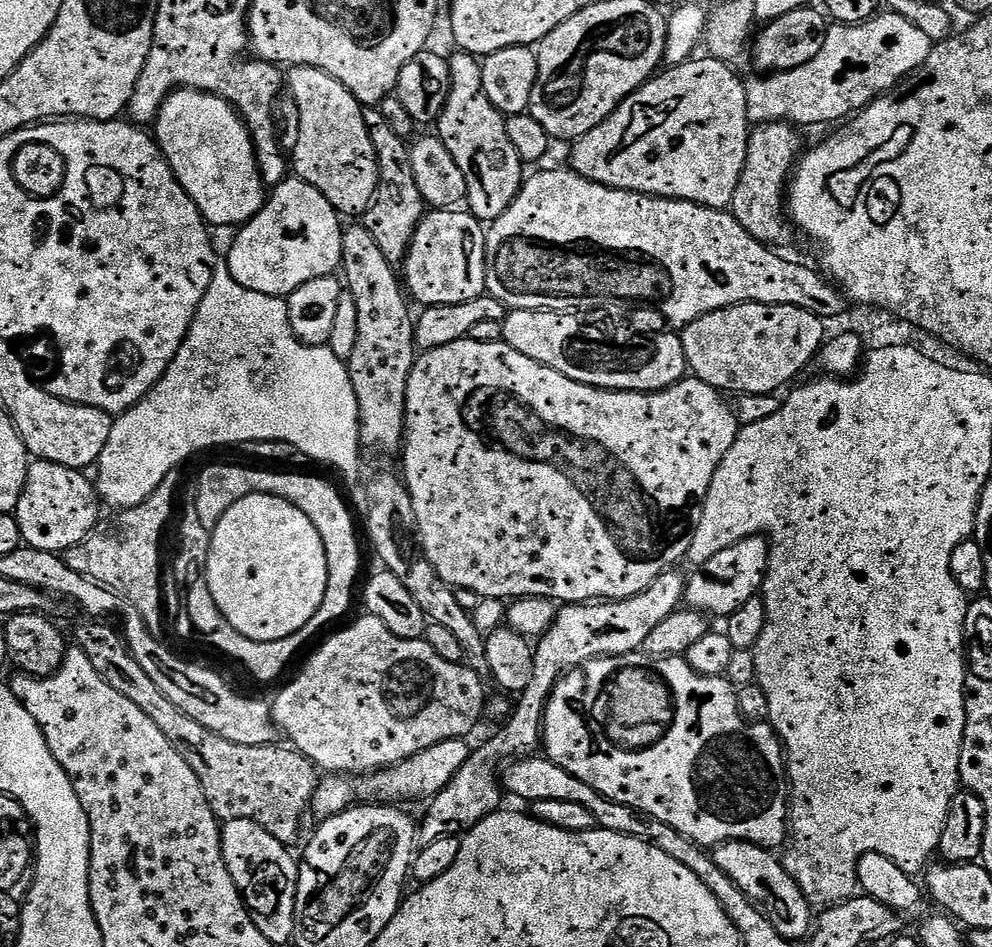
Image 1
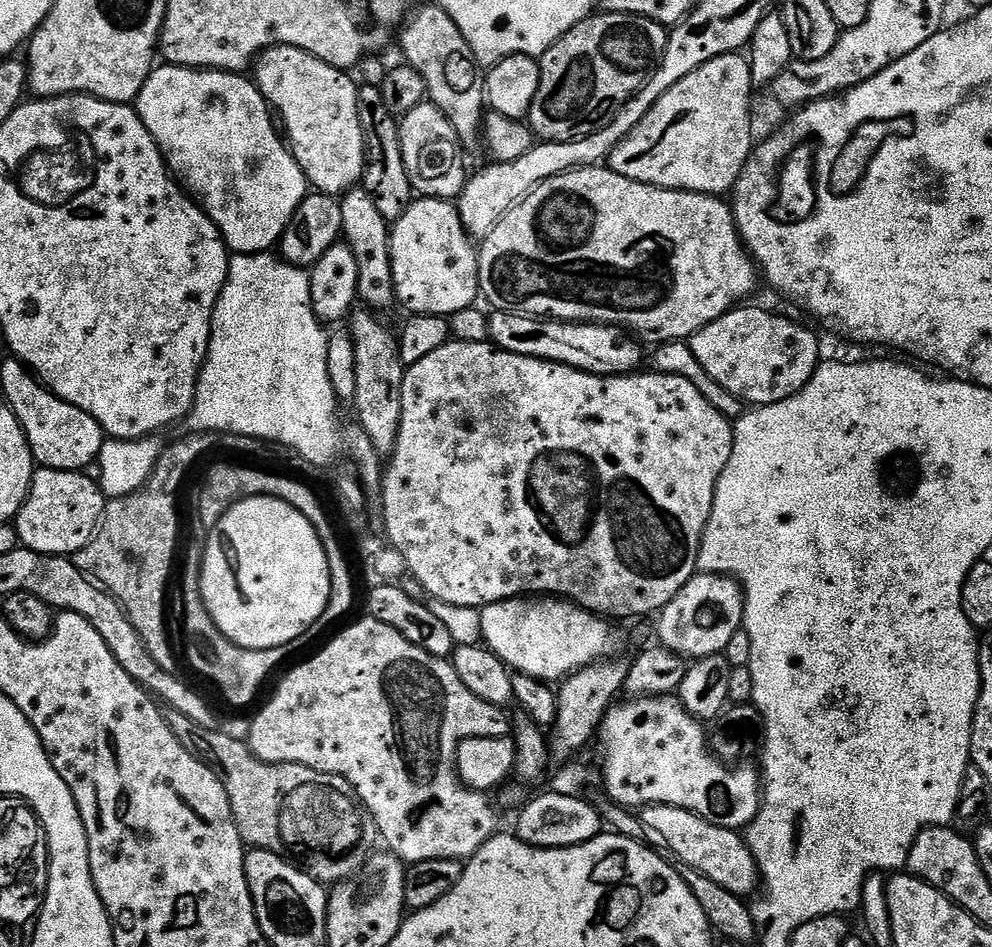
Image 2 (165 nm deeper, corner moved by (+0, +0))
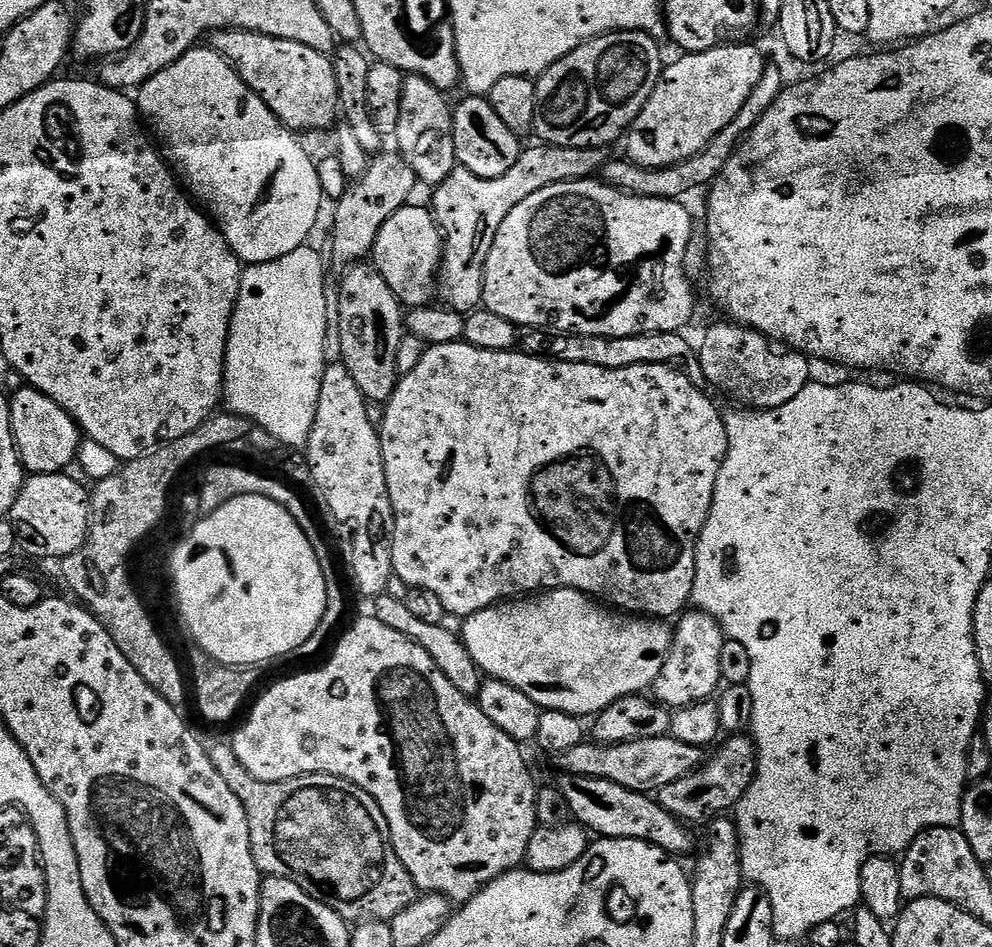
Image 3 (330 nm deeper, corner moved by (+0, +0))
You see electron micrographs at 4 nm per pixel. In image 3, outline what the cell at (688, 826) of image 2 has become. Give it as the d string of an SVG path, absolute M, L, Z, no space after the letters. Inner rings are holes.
M561 775L560 796L568 803L568 808L573 812L575 823L583 826L589 833L600 838L609 840L645 840L656 848L662 849L669 854L680 854L676 852L688 852L692 848L692 836L687 827L677 820L660 805L659 799L651 795L635 792L626 786L618 786L618 782L610 782L593 776L569 776Z

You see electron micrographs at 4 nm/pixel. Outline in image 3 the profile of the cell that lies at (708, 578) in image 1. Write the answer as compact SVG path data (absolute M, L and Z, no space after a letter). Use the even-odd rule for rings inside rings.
M699 610L685 611L679 617L678 623L680 625L675 625L674 628L668 660L662 666L662 674L650 689L656 703L669 710L689 708L691 704L712 700L722 684L718 662L722 659L722 646L726 637L720 623Z

